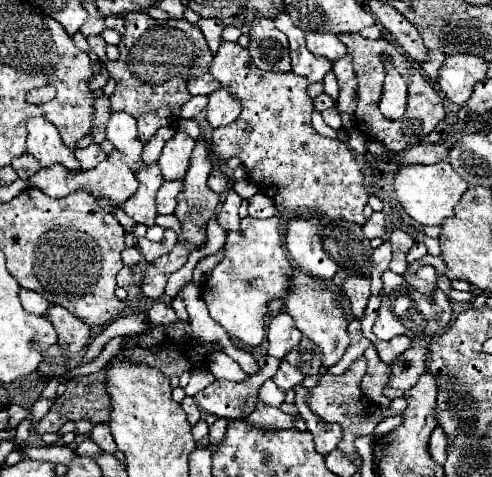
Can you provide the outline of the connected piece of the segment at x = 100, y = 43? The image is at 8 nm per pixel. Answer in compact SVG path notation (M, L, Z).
M89 36L87 42L89 42L91 50L95 50L95 54L99 56L99 60L105 62L107 56L105 56L105 40L103 40L103 36Z

